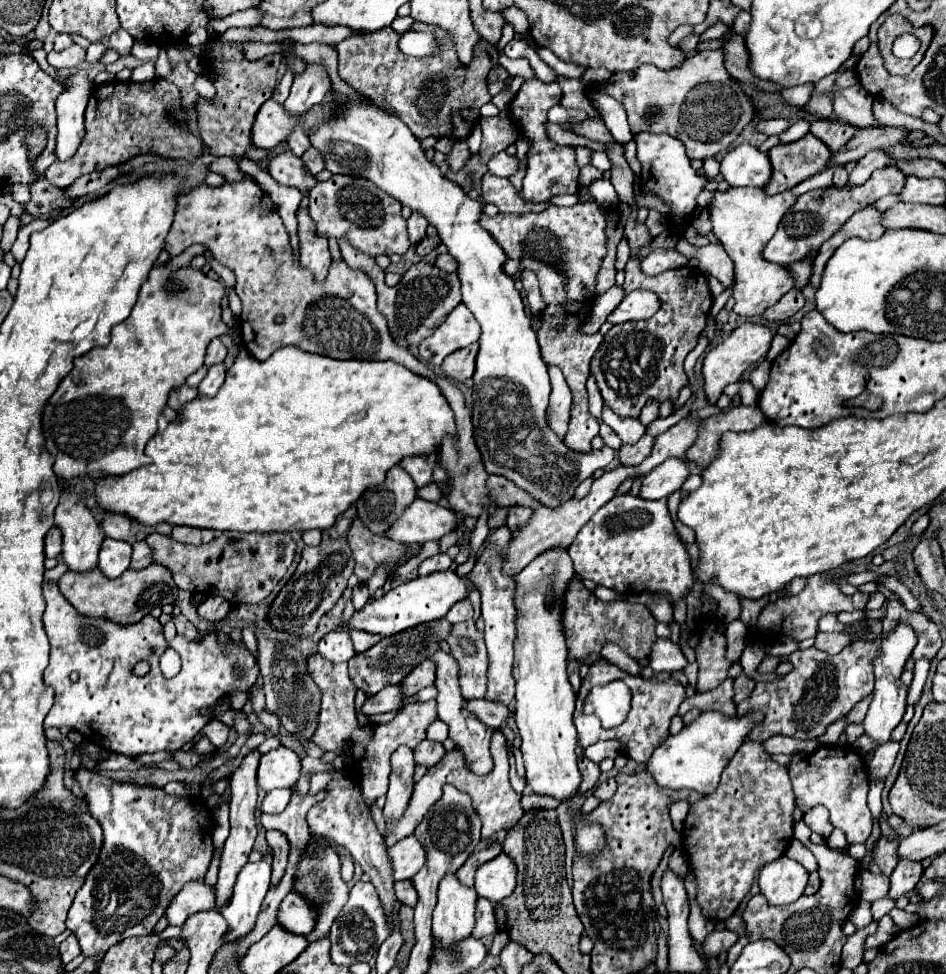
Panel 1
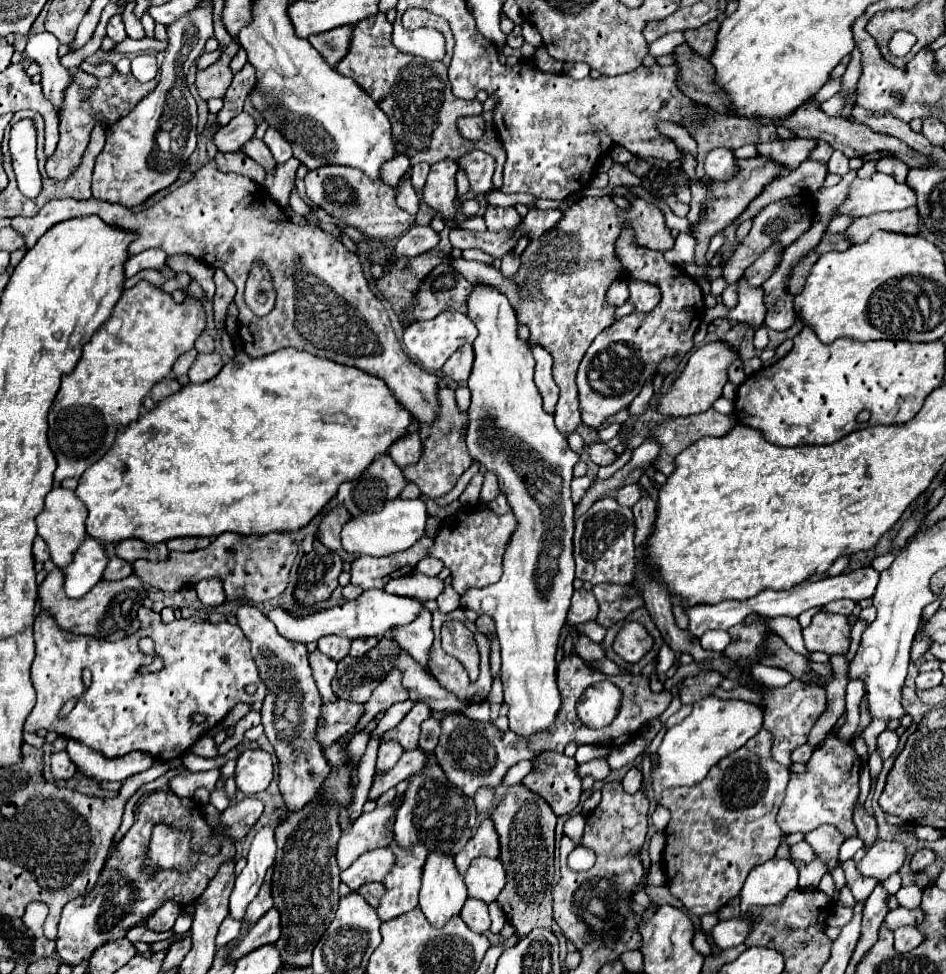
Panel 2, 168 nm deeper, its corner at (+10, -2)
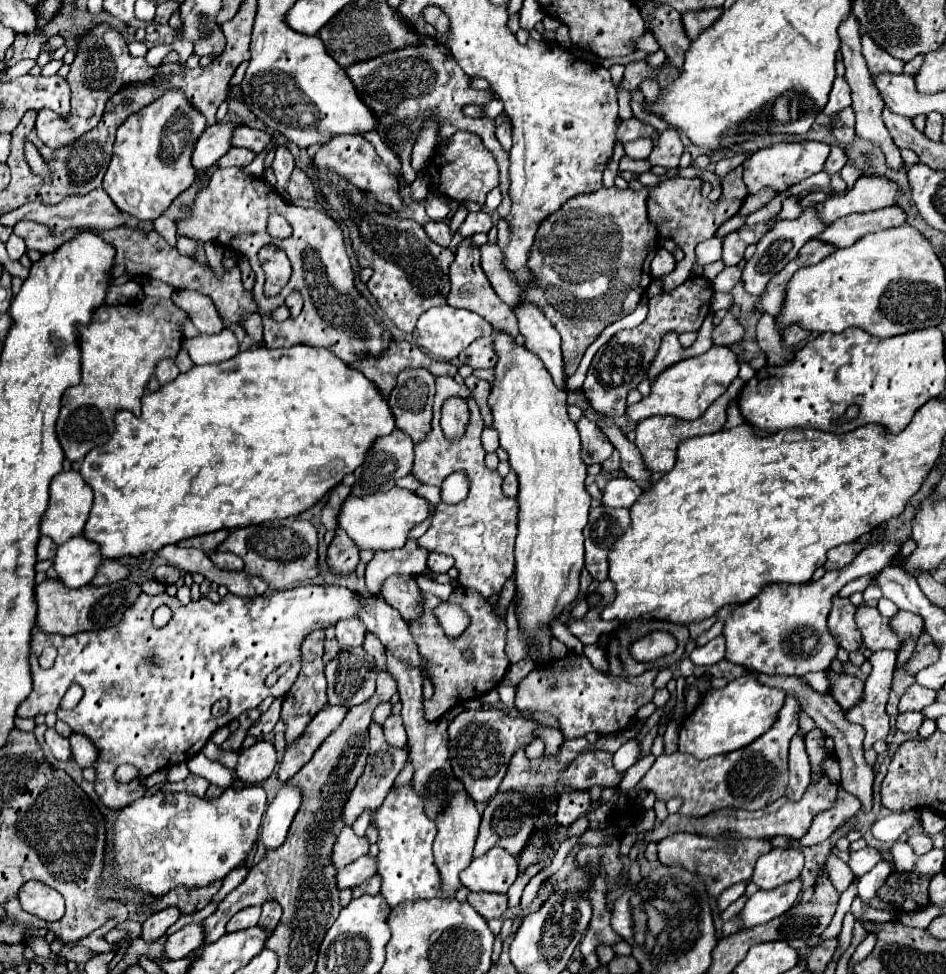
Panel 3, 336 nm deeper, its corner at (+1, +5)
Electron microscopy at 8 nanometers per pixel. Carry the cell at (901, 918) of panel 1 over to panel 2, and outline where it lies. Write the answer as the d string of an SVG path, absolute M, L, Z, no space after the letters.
M899 927L895 931L895 949L899 953L907 953L915 949L923 941L923 935L917 931L917 927Z

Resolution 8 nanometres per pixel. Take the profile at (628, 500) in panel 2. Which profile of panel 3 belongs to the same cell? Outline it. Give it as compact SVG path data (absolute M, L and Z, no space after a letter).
M612 478L606 482L606 486L602 490L600 504L608 506L608 508L630 508L638 500L640 494L642 494L642 490L638 488L638 484L634 484L634 480Z

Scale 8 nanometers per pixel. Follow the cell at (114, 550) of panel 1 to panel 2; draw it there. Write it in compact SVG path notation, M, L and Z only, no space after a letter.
M87 537L77 549L73 563L63 569L65 573L65 591L69 597L83 597L95 583L101 581L103 571L109 563L105 547L97 539Z

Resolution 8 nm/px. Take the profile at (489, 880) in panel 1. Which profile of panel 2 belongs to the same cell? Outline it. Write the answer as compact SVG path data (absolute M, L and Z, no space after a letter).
M477 857L465 873L465 885L469 897L491 903L505 887L505 869L499 859Z

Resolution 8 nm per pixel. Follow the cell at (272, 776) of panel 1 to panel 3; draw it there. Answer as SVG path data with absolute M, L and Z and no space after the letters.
M258 740L250 748L242 748L238 752L238 762L236 762L236 776L244 784L260 784L264 782L276 766L276 750L272 742Z

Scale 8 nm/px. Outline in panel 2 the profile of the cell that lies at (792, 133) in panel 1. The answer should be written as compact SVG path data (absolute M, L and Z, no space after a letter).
M793 137L793 139L787 139L787 141L771 141L771 143L759 143L757 149L759 149L759 155L765 155L765 157L771 157L773 161L789 167L789 169L795 169L799 167L799 163L803 163L809 155L809 151L815 147L815 139L799 139L799 137Z

